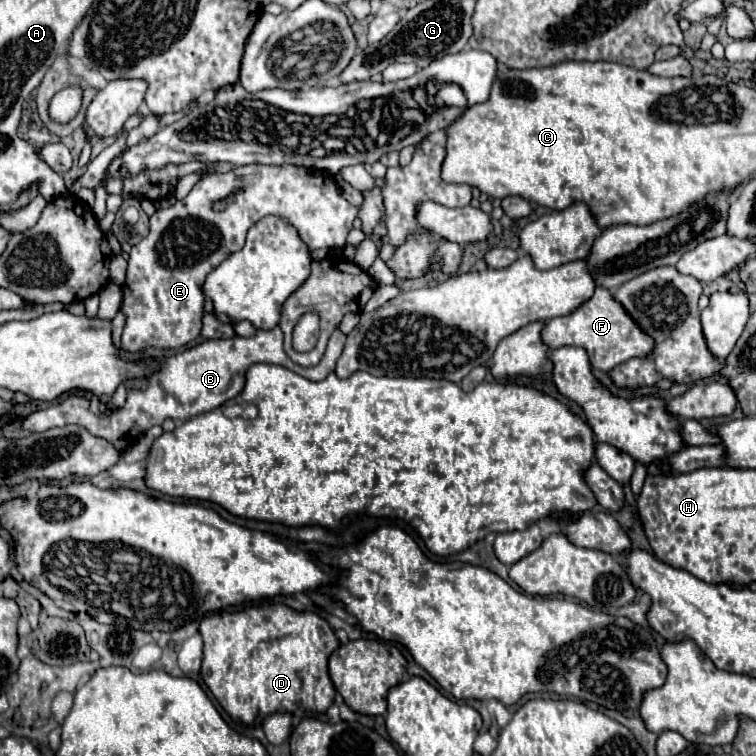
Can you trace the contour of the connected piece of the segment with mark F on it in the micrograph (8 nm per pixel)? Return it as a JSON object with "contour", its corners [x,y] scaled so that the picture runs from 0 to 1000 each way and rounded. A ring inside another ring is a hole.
{"contour":[[[788,381],[780,399],[772,399],[759,415],[730,421],[722,426],[722,437],[717,437],[717,450],[728,460],[741,458],[770,458],[780,468],[780,479],[788,489],[810,489],[812,484],[833,476],[857,471],[868,452],[857,442],[852,442],[836,418],[825,410],[825,405],[812,394],[812,389],[802,381]]]}

